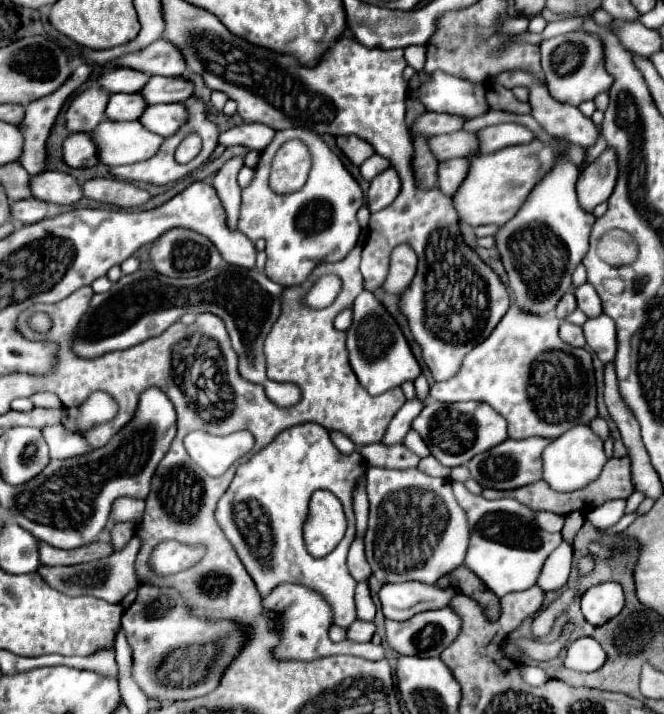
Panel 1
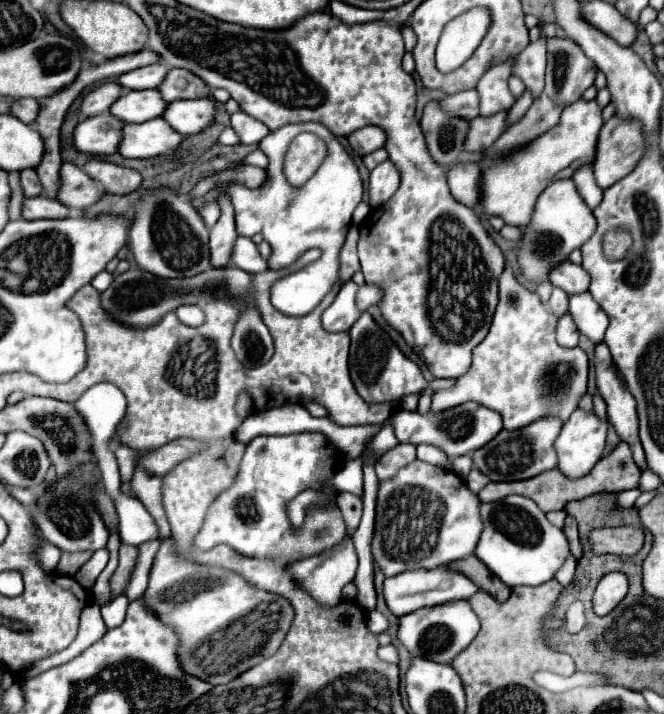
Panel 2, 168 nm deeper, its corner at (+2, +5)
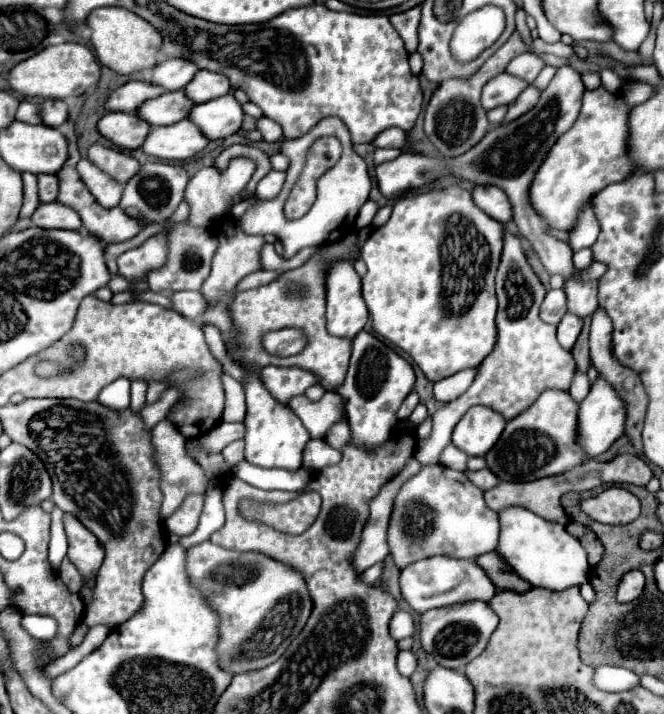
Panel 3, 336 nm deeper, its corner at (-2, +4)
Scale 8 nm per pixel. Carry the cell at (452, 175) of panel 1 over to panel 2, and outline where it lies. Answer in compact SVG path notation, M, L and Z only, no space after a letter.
M455 163L447 169L447 183L451 195L465 203L467 207L477 207L479 203L479 177L481 167L479 163Z

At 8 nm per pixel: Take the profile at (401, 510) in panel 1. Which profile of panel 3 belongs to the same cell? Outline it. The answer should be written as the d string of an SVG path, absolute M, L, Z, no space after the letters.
M439 464L423 466L417 476L405 482L395 498L389 524L389 548L399 568L435 554L477 558L495 550L497 540L497 512L487 508L483 492L471 480L467 480L465 472L457 472Z

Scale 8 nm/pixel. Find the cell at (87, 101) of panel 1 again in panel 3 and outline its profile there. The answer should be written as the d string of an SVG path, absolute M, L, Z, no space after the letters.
M127 82L109 96L105 106L111 112L135 112L143 102L161 96L163 92L165 88L149 82Z

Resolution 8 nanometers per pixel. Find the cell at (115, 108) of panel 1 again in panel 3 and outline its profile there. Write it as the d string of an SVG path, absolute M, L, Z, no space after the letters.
M183 90L179 92L165 92L159 98L147 100L137 114L147 120L153 126L169 126L175 124L177 120L183 120L189 116L189 108L193 108L193 100L185 96Z

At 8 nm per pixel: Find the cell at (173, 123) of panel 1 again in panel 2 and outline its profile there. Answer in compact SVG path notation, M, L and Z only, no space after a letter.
M193 99L169 103L161 117L183 137L189 137L209 127L213 121L213 113L215 103L211 99Z

